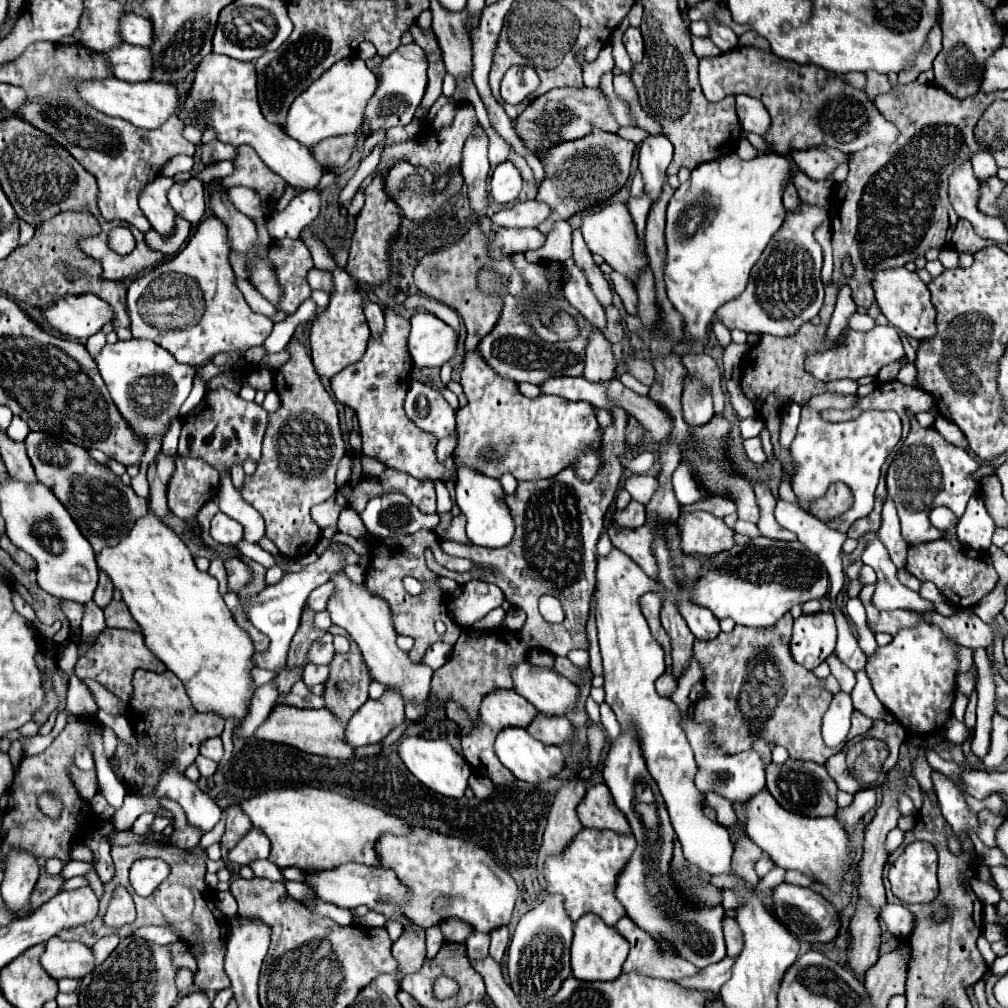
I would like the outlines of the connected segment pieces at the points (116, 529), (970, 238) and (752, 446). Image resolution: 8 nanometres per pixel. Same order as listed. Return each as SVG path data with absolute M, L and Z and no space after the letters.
M30 431L26 437L26 451L34 465L38 481L46 483L60 503L70 511L72 519L78 523L82 535L90 541L98 553L102 547L118 543L122 535L148 511L146 499L140 499L132 487L126 487L118 475L114 475L106 465L96 463L86 449L54 439L42 431Z
M964 219L958 221L956 229L954 229L954 235L952 235L952 245L956 251L964 251L964 253L974 253L978 247L984 247L984 245L992 245L994 241L988 241L988 239L978 239L972 225Z
M752 437L752 439L746 439L744 441L744 449L746 449L746 455L754 461L754 463L764 463L766 461L766 453L762 449L762 443L760 443L760 437Z

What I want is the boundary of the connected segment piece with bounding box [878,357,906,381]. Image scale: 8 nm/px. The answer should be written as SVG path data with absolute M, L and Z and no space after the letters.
M902 357L902 359L898 359L898 361L890 363L890 365L886 365L886 367L884 367L884 369L878 373L880 381L892 381L892 379L898 375L898 371L900 371L900 367L902 367L904 359L906 359L906 357Z

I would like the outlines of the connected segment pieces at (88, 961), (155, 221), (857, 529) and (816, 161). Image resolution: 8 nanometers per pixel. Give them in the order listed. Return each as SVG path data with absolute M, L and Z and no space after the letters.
M52 937L46 943L46 951L42 953L40 963L54 979L82 979L94 969L94 957L90 947L78 941L62 941L58 937Z
M158 175L154 181L150 181L142 193L140 193L140 209L152 223L152 229L156 229L162 235L170 235L174 227L174 209L170 207L166 194L171 186L175 183L171 177Z
M876 501L876 503L874 503L874 509L872 509L872 513L870 513L868 517L854 521L854 525L852 525L850 531L848 531L848 537L850 537L850 539L860 539L860 537L866 535L866 533L878 531L878 527L880 527L880 511L882 511L882 505L884 505L884 501Z
M824 145L806 149L806 151L792 149L790 151L790 157L798 165L798 169L802 173L806 173L814 181L826 179L828 173L832 173L840 161L848 161L848 155L840 153L838 149L824 147Z

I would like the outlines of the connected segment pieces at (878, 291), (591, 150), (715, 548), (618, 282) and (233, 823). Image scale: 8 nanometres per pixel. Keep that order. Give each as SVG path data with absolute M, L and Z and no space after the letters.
M894 267L894 269L884 269L874 273L874 295L876 303L882 309L884 317L902 333L908 337L924 339L924 337L934 337L936 325L934 325L934 307L930 303L930 291L926 283L920 281L916 273L910 273L904 267Z
M592 131L590 135L560 143L554 147L554 151L546 151L546 155L540 157L546 179L542 181L536 201L542 201L550 207L550 217L538 225L538 231L546 233L558 219L568 219L570 215L578 213L584 207L590 207L592 203L582 201L606 201L610 199L628 179L630 175L630 163L634 155L636 143L620 139L618 135L604 133L604 131Z
M706 511L682 513L678 517L680 549L688 555L716 555L734 545L734 531Z
M612 271L612 273L610 273L610 281L614 283L614 291L620 295L620 299L622 299L622 303L624 303L626 311L628 311L630 315L634 315L634 311L636 311L634 285L632 285L624 275L620 275L618 271Z
M238 805L228 807L228 819L226 819L226 831L222 835L222 849L230 851L238 845L238 841L252 829L250 819L246 819L246 815L242 815L242 811L238 811Z

